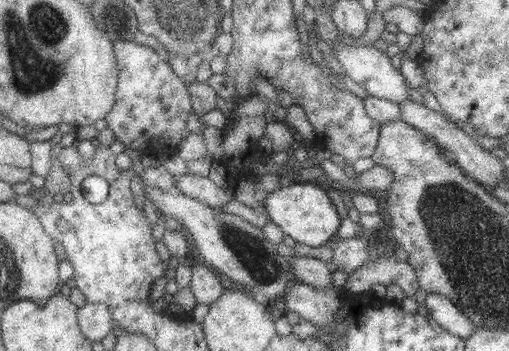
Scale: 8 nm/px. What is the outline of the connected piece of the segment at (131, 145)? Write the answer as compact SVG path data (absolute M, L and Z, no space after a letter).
M125 40L116 42L116 50L122 69L118 102L105 120L127 150L146 154L151 147L153 157L163 153L173 155L175 145L189 136L187 119L191 113L190 91L152 47Z

